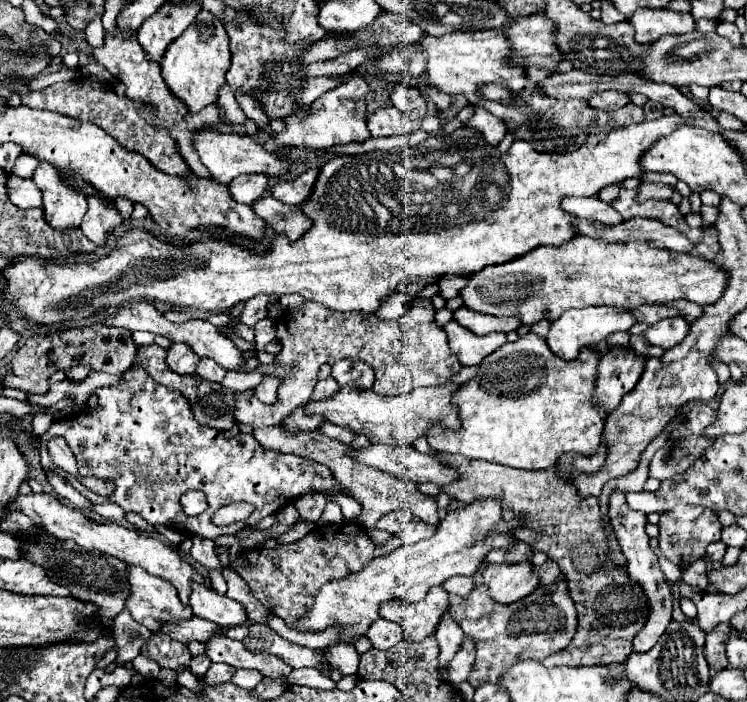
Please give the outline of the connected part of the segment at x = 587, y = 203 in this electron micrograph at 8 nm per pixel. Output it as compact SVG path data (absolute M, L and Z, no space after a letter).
M565 198L563 200L563 210L567 210L569 214L577 216L577 218L585 218L585 220L593 220L593 222L601 222L601 224L621 224L623 218L619 216L619 212L615 212L615 208L611 208L611 204L599 200L599 198Z

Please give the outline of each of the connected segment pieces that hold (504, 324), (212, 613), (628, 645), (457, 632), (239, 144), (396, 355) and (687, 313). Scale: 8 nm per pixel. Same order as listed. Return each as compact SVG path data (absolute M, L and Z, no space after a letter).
M465 306L459 308L459 310L455 310L455 312L453 312L453 318L455 318L461 326L469 328L471 332L475 332L475 334L479 334L479 336L491 334L491 332L503 332L503 334L507 334L507 332L513 332L513 330L517 330L517 328L521 326L521 320L515 318L515 316L509 316L509 318L483 316L483 314L479 314L479 312L471 312L471 310L465 308Z
M191 584L191 588L191 608L195 616L217 622L223 628L245 624L247 612L239 602L217 594L215 590L209 590L201 584Z
M441 452L437 458L459 474L457 482L443 486L445 494L467 504L487 498L503 500L503 520L527 520L527 524L517 530L515 538L545 552L559 564L563 574L567 568L567 584L577 606L579 628L571 644L563 648L563 652L543 660L543 664L593 666L623 662L625 656L633 652L635 632L643 626L643 620L647 620L647 594L627 576L625 568L615 568L615 564L607 560L607 520L599 512L599 500L595 496L579 500L575 488L567 488L553 470L529 472Z
M445 616L435 630L435 638L437 638L439 650L441 650L439 652L439 668L447 668L449 662L453 660L453 656L459 652L465 634L451 616Z
M201 130L195 134L193 144L201 156L201 162L207 166L211 176L221 184L229 184L233 178L237 178L241 174L265 174L269 178L281 178L289 170L289 160L279 158L273 152L267 152L261 144L257 144L255 140L251 140L247 136Z
M429 298L407 304L407 312L399 320L383 320L377 314L363 312L335 312L317 302L305 302L299 310L283 312L277 318L277 340L281 350L275 354L277 366L295 368L293 374L283 376L277 388L277 404L267 406L251 392L235 392L235 422L249 426L277 426L299 404L309 400L317 384L317 372L323 364L351 358L369 364L375 372L373 390L379 396L409 394L419 386L445 384L461 370L459 360L449 350L447 336L433 320L435 308Z
M677 300L677 302L671 302L669 306L681 310L683 318L685 318L689 324L693 324L693 322L703 314L703 310L701 310L699 304L691 304L691 302L687 302L687 300Z

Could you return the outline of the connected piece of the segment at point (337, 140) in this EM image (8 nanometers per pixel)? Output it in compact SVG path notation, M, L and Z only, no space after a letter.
M351 74L345 84L339 88L323 94L319 100L315 100L307 110L299 112L297 116L285 118L287 128L279 134L275 134L277 142L283 146L305 146L313 150L325 150L331 146L351 144L351 142L365 142L371 138L367 122L365 122L365 94L369 92L367 80Z

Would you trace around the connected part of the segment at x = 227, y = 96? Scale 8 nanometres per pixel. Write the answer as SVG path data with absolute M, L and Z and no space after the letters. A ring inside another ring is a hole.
M227 84L221 88L217 104L223 108L223 112L225 112L225 116L227 116L227 120L229 120L231 124L239 124L239 122L247 120L247 116L243 114L241 106L237 104L237 100L235 100L235 96L233 96L233 92L231 92L231 88L229 88Z

